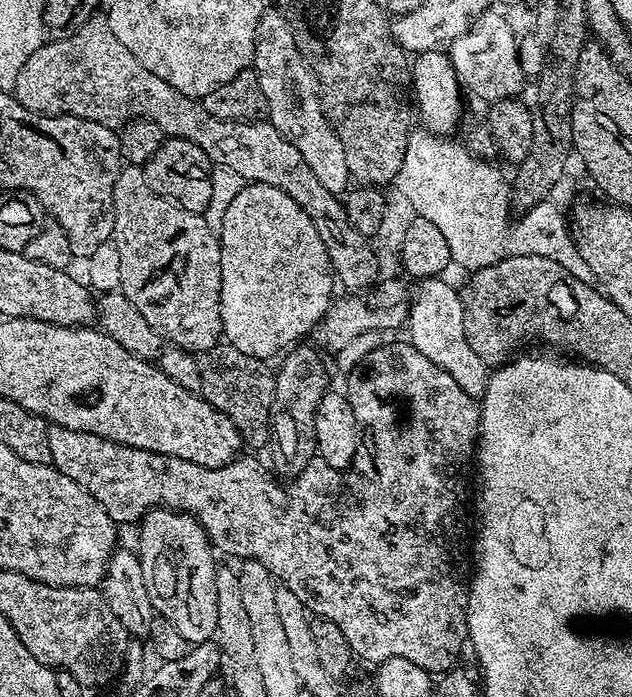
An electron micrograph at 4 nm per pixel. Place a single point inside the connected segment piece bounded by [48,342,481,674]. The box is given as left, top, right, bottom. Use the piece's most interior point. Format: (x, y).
(381, 549)

